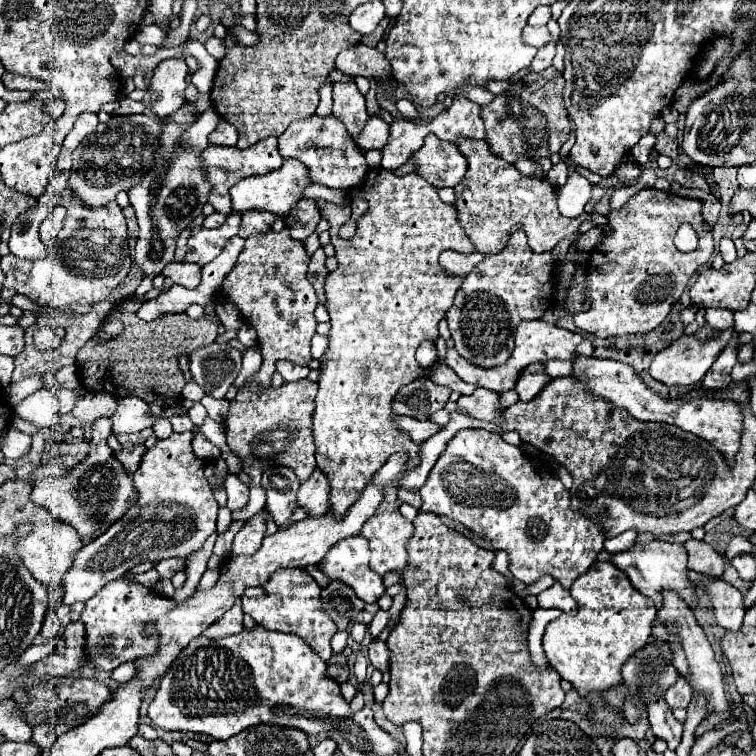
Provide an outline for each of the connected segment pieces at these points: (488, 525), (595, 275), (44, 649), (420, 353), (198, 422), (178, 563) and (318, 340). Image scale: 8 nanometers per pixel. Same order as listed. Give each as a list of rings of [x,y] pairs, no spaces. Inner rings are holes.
[[[460,430],[460,434],[456,434],[446,446],[444,454],[440,454],[432,474],[420,488],[420,496],[420,512],[434,512],[456,520],[476,536],[488,540],[492,548],[506,550],[512,576],[526,584],[534,584],[548,574],[568,590],[572,582],[592,566],[604,544],[600,528],[580,512],[570,510],[570,492],[562,486],[562,482],[552,472],[548,474],[534,468],[522,448],[506,444],[496,432]]]
[[[650,188],[634,194],[620,210],[612,210],[606,218],[608,218],[610,232],[604,234],[598,246],[590,252],[590,262],[586,264],[586,284],[588,284],[586,310],[574,314],[574,324],[580,330],[588,334],[596,334],[600,338],[624,336],[624,334],[646,334],[668,316],[668,312],[672,310],[672,306],[678,302],[680,294],[688,286],[688,280],[692,278],[692,274],[700,266],[704,266],[712,256],[714,242],[712,242],[712,232],[704,230],[702,202]],[[684,222],[692,224],[694,230],[700,234],[700,244],[690,254],[684,254],[674,246],[674,234],[678,226]]]
[[[40,644],[40,646],[30,646],[20,658],[18,658],[18,664],[20,666],[26,666],[26,664],[34,664],[34,662],[38,662],[38,660],[42,660],[42,658],[46,658],[48,656],[48,652],[50,652],[52,648],[48,646],[48,644]]]
[[[429,340],[420,344],[415,354],[416,360],[423,366],[429,365],[435,360],[438,361],[436,346]]]
[[[194,402],[194,406],[188,410],[188,416],[194,422],[194,432],[198,432],[198,426],[202,426],[206,418],[206,408],[202,406],[202,402]]]
[[[170,558],[170,560],[164,560],[164,562],[156,564],[160,580],[170,580],[182,568],[184,568],[184,558]]]
[[[314,334],[314,338],[312,338],[312,354],[314,354],[314,358],[320,358],[326,348],[328,348],[328,336]]]

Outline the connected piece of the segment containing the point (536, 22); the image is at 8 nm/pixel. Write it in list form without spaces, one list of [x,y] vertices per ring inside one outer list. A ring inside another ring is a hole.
[[[538,6],[538,8],[532,12],[532,16],[528,18],[528,24],[530,24],[530,26],[546,26],[548,20],[550,20],[550,10],[548,10],[548,6]]]

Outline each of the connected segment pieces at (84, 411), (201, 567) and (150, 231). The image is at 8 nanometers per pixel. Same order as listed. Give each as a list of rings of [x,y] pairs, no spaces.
[[[88,392],[72,408],[72,416],[76,416],[82,422],[94,422],[100,416],[112,416],[114,412],[116,398],[106,392]]]
[[[217,532],[212,534],[208,538],[208,540],[206,540],[204,546],[200,550],[193,552],[191,555],[189,555],[189,558],[187,557],[186,584],[184,584],[184,586],[182,586],[180,590],[176,590],[176,594],[172,596],[174,600],[180,600],[180,602],[182,602],[182,600],[186,600],[186,598],[190,598],[190,594],[192,594],[192,592],[196,590],[196,586],[198,586],[198,583],[203,573],[207,569],[207,563],[210,556],[213,554],[213,547],[218,535],[219,534]]]
[[[214,110],[204,112],[190,128],[182,128],[180,124],[168,122],[164,126],[164,134],[160,138],[160,150],[154,158],[152,170],[142,178],[138,186],[134,186],[128,196],[132,208],[138,218],[140,236],[136,242],[134,260],[140,266],[144,276],[158,276],[162,268],[174,260],[176,238],[192,222],[192,216],[202,214],[202,206],[206,204],[210,184],[204,178],[204,166],[198,158],[200,148],[208,144],[210,132],[218,126],[220,116]]]

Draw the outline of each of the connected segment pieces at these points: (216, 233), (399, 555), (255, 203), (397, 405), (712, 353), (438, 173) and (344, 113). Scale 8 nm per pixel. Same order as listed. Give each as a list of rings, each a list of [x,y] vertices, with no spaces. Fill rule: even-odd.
[[[228,214],[222,226],[212,230],[206,228],[196,230],[188,240],[188,252],[184,262],[196,262],[198,266],[212,262],[220,254],[224,244],[238,234],[238,226],[240,226],[240,214]]]
[[[388,486],[386,488],[386,498],[380,504],[380,508],[376,510],[376,514],[364,524],[362,532],[368,538],[369,546],[374,553],[371,555],[370,568],[376,574],[386,574],[386,572],[397,572],[401,576],[404,574],[404,568],[408,568],[408,550],[406,544],[414,534],[414,524],[408,522],[396,508],[396,486]]]
[[[284,158],[282,166],[270,174],[264,176],[248,176],[240,180],[236,186],[232,186],[230,196],[232,196],[232,210],[234,212],[246,212],[246,210],[266,210],[276,216],[288,214],[296,202],[302,200],[302,194],[306,186],[310,186],[312,180],[308,180],[308,168],[302,162],[296,162],[296,158]]]
[[[416,378],[398,390],[396,398],[392,400],[392,410],[394,414],[428,420],[434,412],[444,408],[448,396],[450,390],[446,386],[438,386],[428,378]]]
[[[728,328],[728,330],[722,330],[718,332],[716,336],[712,338],[706,338],[704,342],[700,342],[694,334],[692,336],[682,336],[678,340],[674,340],[668,348],[660,350],[654,360],[652,360],[652,366],[650,366],[650,374],[652,378],[672,386],[692,386],[692,384],[698,384],[698,380],[704,378],[704,374],[710,370],[710,366],[714,364],[714,360],[720,356],[720,352],[728,346],[728,342],[732,340],[734,336],[734,328]]]
[[[428,134],[424,146],[408,160],[416,164],[416,174],[432,182],[436,188],[454,188],[466,172],[466,160],[458,146],[436,138],[436,134]]]
[[[340,80],[334,82],[334,116],[338,116],[352,138],[360,136],[360,130],[364,128],[366,120],[368,120],[368,112],[366,112],[366,100],[364,96],[358,92],[354,80]]]

